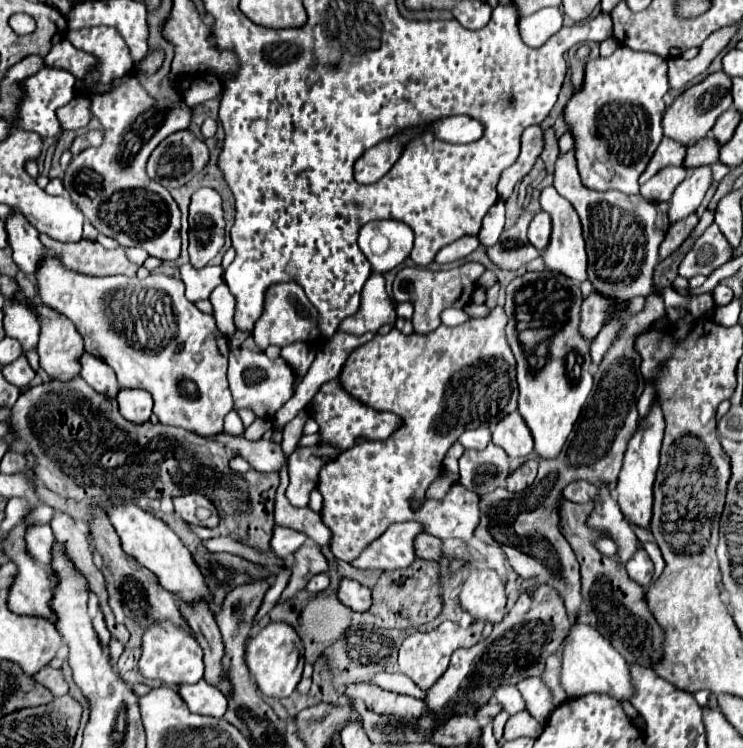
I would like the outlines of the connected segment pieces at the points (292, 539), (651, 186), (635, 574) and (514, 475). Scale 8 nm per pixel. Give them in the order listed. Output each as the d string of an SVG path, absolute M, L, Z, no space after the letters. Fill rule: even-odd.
M275 526L273 538L271 538L271 550L273 550L273 554L277 554L279 558L283 558L287 562L293 558L293 554L299 550L299 546L303 546L305 540L307 540L307 536L297 530Z
M669 166L659 170L649 182L643 184L643 198L649 202L669 202L673 190L683 182L685 174L687 172L683 166Z
M637 548L637 552L625 564L625 568L627 568L631 580L635 580L641 586L647 586L653 580L653 562L643 548Z
M529 460L523 466L519 466L515 472L511 472L507 476L507 490L511 492L521 492L525 488L529 488L535 480L537 474L537 460Z

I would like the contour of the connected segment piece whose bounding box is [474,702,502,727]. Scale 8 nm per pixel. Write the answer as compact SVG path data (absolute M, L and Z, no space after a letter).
M488 703L481 706L474 714L475 720L481 723L481 727L489 722L489 718L494 718L499 712L502 711L501 706L497 703Z

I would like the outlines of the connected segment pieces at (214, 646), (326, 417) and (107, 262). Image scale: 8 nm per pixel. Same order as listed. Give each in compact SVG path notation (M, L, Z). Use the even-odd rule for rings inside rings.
M179 602L179 610L183 618L189 622L191 630L197 636L199 646L205 652L205 680L217 686L221 692L229 694L231 686L229 682L221 680L221 656L223 656L223 640L219 634L219 628L215 624L215 618L205 606L205 602L197 602L197 606L185 606L185 602Z
M495 306L485 318L467 320L465 324L455 328L441 326L429 334L413 332L405 336L397 328L393 328L387 336L377 336L371 342L353 350L339 374L341 384L337 382L337 378L323 384L317 396L309 402L307 412L319 424L319 436L321 436L319 442L327 446L317 444L311 448L301 448L289 456L291 482L285 496L295 508L305 508L309 502L309 492L315 486L319 488L323 496L321 518L325 526L331 530L329 548L335 554L335 558L345 562L355 560L393 522L407 522L407 520L425 522L425 532L437 538L469 540L473 536L473 530L479 524L477 494L473 494L471 490L465 490L465 486L451 486L451 490L441 500L427 498L425 494L427 494L427 488L441 476L441 462L447 450L457 442L457 438L465 430L477 428L477 426L493 428L497 426L501 418L517 410L519 392L517 392L517 380L515 380L515 358L505 340L505 330L503 330L505 324L507 324L507 316L503 308ZM379 438L388 439L384 443L373 441ZM357 440L363 441L353 446L353 442ZM319 470L321 474L317 484ZM409 498L425 498L427 502L421 504L419 512L413 512L407 504Z
M39 236L43 246L51 250L63 266L69 270L77 270L81 274L89 276L113 276L113 274L123 274L123 276L135 276L137 274L137 264L129 262L123 248L107 250L103 248L97 240L79 240L79 242L57 242L51 240L49 236Z

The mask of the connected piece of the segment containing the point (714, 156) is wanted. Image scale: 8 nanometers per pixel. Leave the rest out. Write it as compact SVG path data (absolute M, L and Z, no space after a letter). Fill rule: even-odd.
M707 136L687 148L683 164L687 166L687 170L695 170L697 166L709 166L713 162L719 162L719 146L711 136Z

